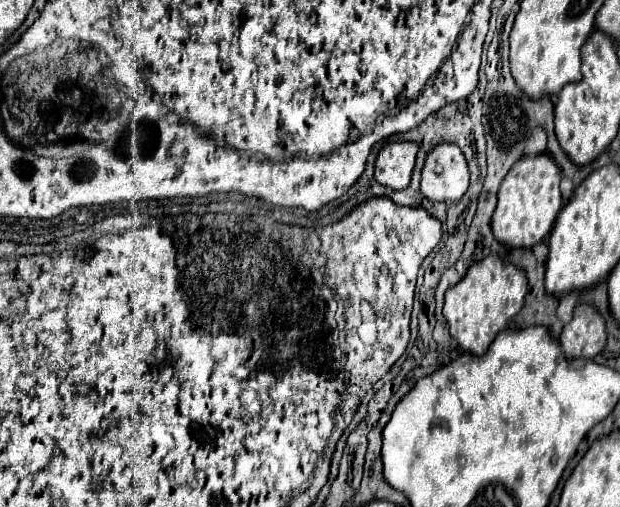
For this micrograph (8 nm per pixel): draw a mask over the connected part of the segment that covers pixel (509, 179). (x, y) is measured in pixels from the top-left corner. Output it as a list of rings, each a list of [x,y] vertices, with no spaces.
[[[541,153],[541,155],[521,157],[511,167],[499,189],[499,201],[491,221],[495,239],[503,245],[525,247],[525,249],[531,249],[533,245],[543,241],[551,233],[555,217],[563,207],[559,181],[561,181],[561,169],[551,155]]]

